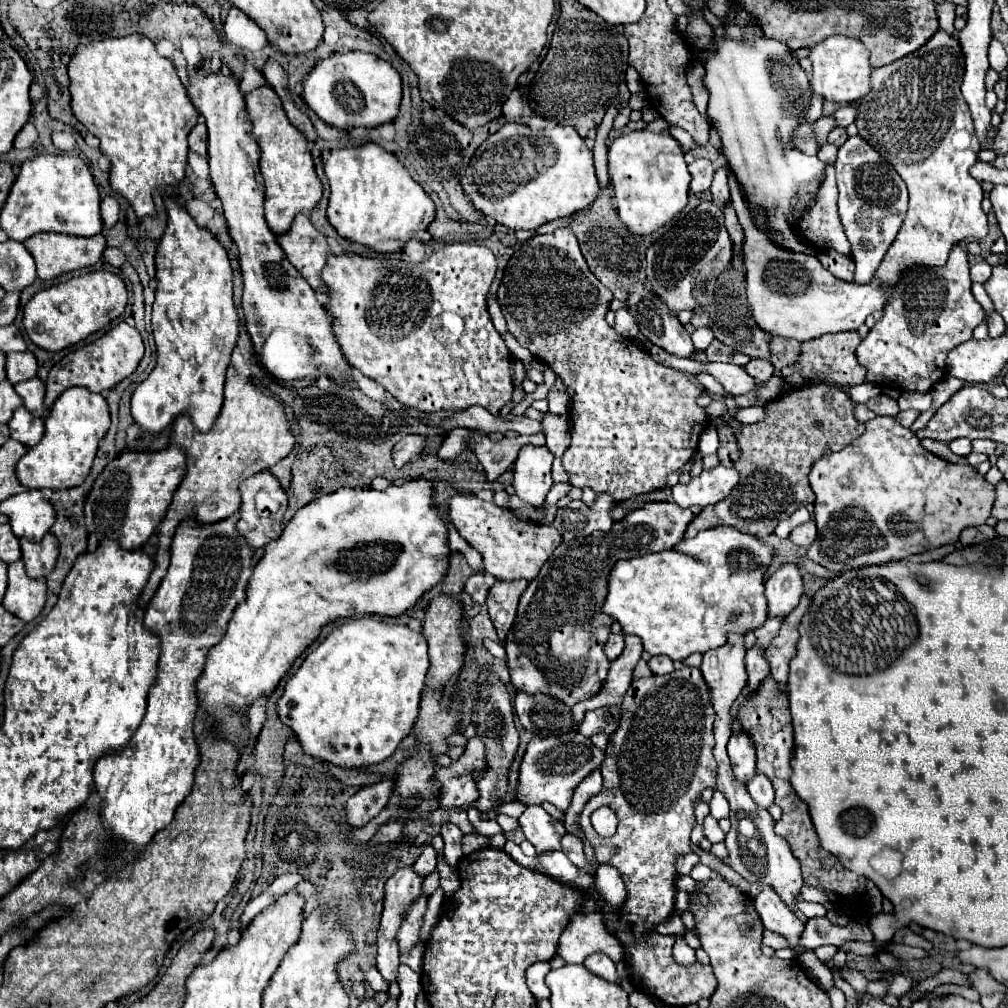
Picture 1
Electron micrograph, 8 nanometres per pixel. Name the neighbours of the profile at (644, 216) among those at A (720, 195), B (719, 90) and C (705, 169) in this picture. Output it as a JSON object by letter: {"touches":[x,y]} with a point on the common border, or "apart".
{"A":"apart","B":"apart","C":{"touches":[690,176]}}

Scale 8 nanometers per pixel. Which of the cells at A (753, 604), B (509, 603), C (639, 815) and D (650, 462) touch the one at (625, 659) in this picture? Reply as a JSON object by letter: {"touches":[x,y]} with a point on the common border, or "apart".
{"A":{"touches":[639,638]},"B":"apart","C":{"touches":[626,690]},"D":"apart"}

